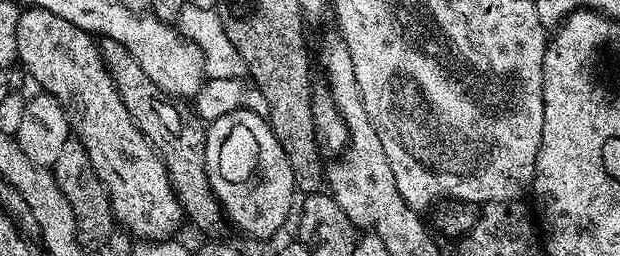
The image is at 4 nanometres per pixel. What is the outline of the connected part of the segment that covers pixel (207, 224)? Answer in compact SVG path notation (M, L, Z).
M102 39L99 47L103 62L115 82L115 90L119 90L119 98L123 98L123 106L127 106L141 133L153 143L153 149L161 156L188 223L190 220L195 227L205 232L217 232L221 227L226 227L227 217L221 211L221 204L207 178L203 155L207 128L201 117L192 107L180 108L177 105L180 103L174 97L166 96L162 88L151 82L143 66L131 58L131 50L127 50L127 46L119 46L119 42L114 40Z

